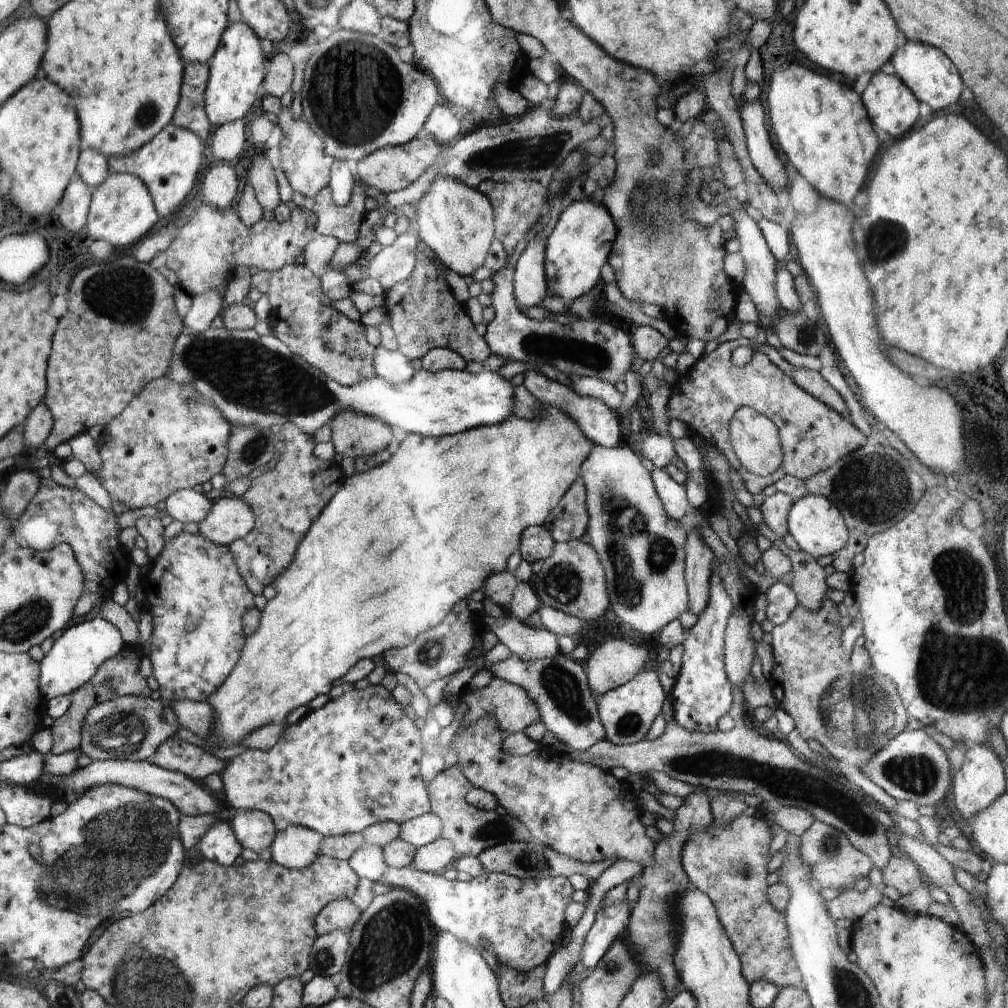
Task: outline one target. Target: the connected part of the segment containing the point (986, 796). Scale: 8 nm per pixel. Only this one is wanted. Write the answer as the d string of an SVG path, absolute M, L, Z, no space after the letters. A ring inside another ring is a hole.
M968 745L961 769L953 777L951 787L952 792L954 792L956 808L969 821L972 821L979 812L982 812L1001 794L1004 794L1004 766L1002 766L1002 762L996 753L994 753L993 748L990 745Z

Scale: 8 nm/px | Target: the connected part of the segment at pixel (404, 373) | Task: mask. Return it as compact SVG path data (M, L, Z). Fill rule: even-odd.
M378 346L373 363L375 374L390 385L401 385L401 382L407 381L415 371L412 360L406 358L397 348L391 351Z

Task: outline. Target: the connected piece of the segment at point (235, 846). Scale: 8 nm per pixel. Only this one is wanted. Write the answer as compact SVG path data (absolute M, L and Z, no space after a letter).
M214 822L205 836L200 838L197 848L204 859L223 866L233 866L236 858L241 856L240 846L228 822Z

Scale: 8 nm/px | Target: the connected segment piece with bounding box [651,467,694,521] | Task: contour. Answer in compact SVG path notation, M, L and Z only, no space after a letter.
M656 467L652 470L651 479L664 510L671 519L680 521L685 514L693 512L685 487L674 482L664 469Z

